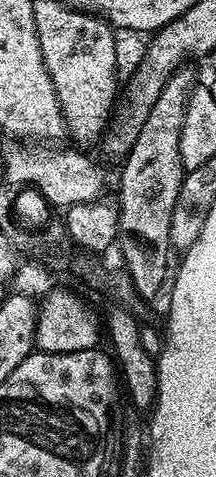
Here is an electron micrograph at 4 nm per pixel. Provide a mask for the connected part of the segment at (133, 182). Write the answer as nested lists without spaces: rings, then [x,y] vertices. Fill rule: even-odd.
[[[189,65],[178,67],[166,80],[147,119],[137,128],[129,151],[123,156],[125,164],[121,167],[121,199],[117,209],[121,222],[120,262],[130,275],[138,295],[146,301],[152,301],[160,293],[161,286],[162,291],[166,286],[165,274],[169,271],[171,254],[171,217],[186,174],[179,157],[179,133],[183,131],[183,117],[194,86],[193,71]]]

